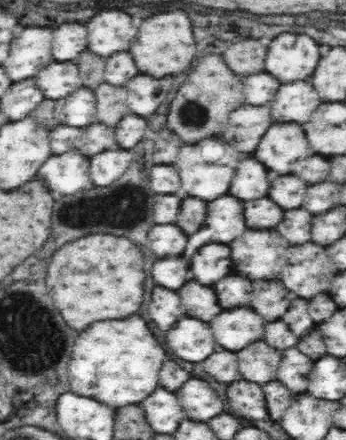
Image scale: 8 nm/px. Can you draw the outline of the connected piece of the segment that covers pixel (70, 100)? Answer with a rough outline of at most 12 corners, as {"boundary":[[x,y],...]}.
{"boundary":[[88,87],[64,99],[64,123],[88,125],[96,113]]}

